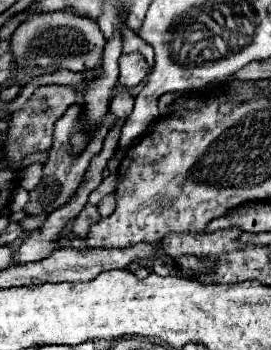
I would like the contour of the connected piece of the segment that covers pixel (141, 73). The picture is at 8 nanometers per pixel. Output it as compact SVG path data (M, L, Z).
M130 53L130 55L122 55L119 59L119 79L125 87L134 87L140 81L144 81L150 73L150 67L146 63L146 59L140 53Z

